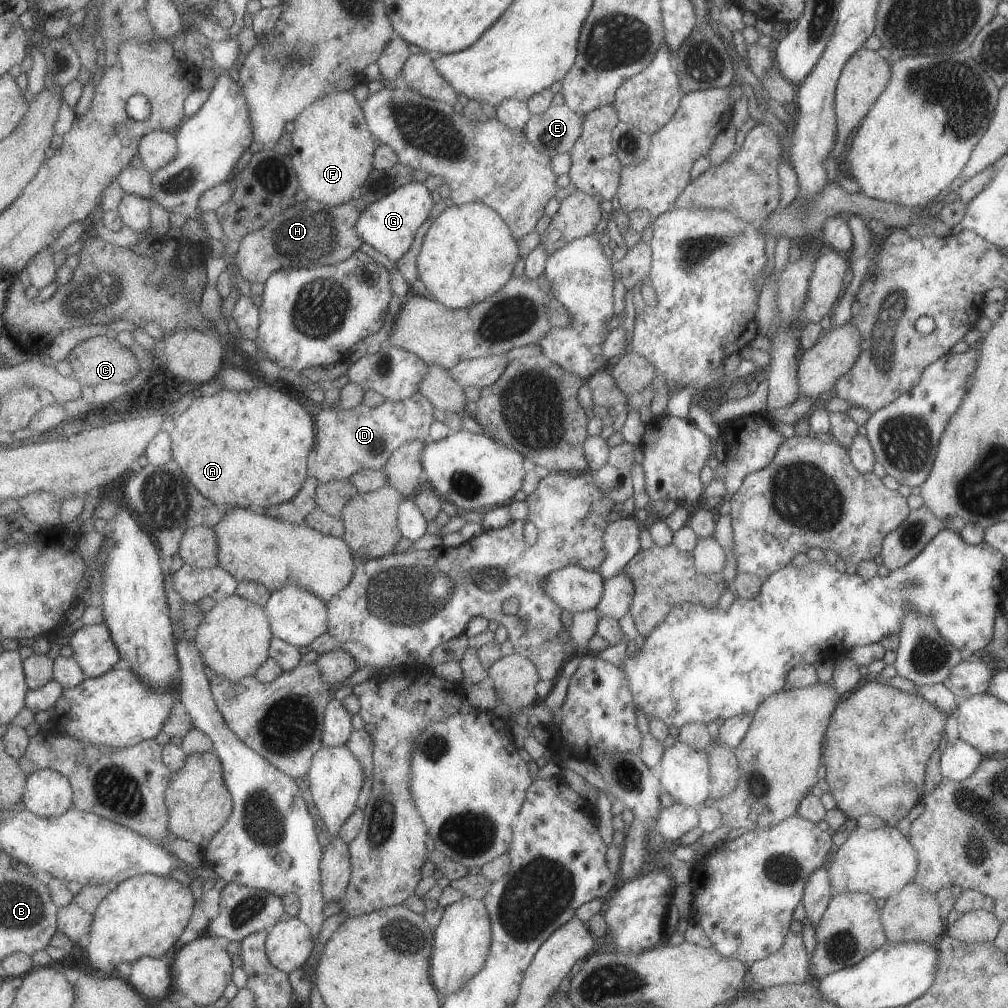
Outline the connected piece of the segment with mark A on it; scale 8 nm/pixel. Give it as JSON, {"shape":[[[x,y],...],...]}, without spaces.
{"shape":[[[259,384],[241,392],[223,389],[213,395],[194,398],[190,406],[172,420],[174,428],[169,433],[172,459],[197,492],[214,505],[231,504],[262,511],[291,500],[309,476],[310,456],[315,446],[313,417],[285,392],[258,387]]]}

